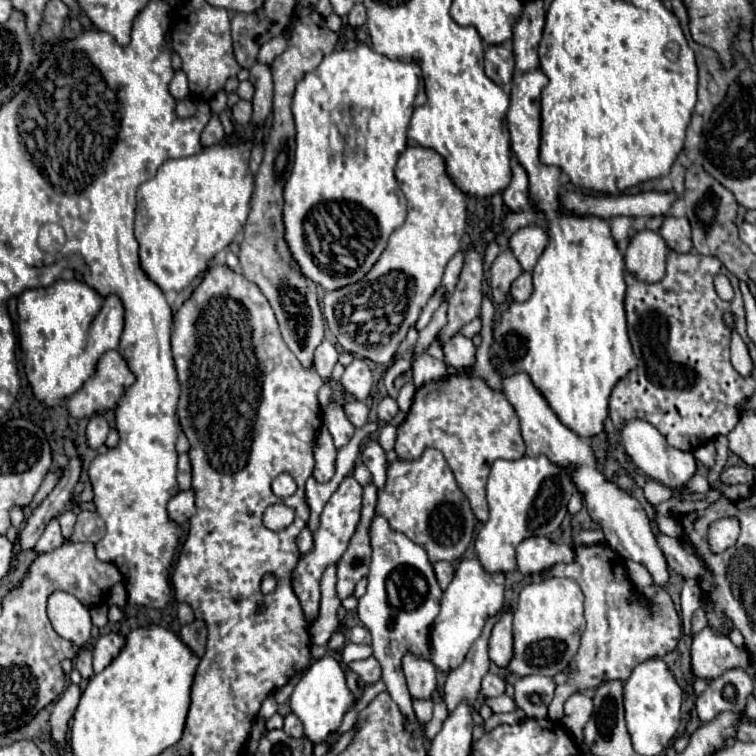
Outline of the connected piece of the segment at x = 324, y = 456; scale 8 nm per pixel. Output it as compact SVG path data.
M322 426L314 438L314 472L312 476L320 482L328 482L334 476L336 448L326 426Z

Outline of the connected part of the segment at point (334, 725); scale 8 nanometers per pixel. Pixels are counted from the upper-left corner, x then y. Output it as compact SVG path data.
M324 656L316 662L312 662L310 668L306 670L304 678L294 686L294 692L290 696L290 708L302 720L306 738L310 738L314 744L324 742L330 732L340 728L342 716L344 716L344 712L348 712L350 702L352 702L352 694L346 686L342 666L332 656Z

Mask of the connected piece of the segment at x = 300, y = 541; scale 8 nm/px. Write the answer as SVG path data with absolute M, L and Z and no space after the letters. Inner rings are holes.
M304 526L302 528L302 532L298 534L298 538L296 538L296 544L298 544L298 548L300 548L300 552L304 554L304 552L308 552L310 548L312 548L312 532L310 532L310 528L308 526Z

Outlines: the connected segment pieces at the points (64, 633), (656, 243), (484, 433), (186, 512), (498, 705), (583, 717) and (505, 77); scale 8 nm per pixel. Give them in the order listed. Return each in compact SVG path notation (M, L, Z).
M54 592L48 598L48 618L54 630L62 638L78 646L86 644L92 638L90 634L92 622L90 622L88 608L68 592Z
M644 230L630 240L624 262L634 278L654 284L660 282L666 274L666 254L668 246L664 238L658 232Z
M464 374L448 376L442 382L424 384L416 390L414 404L406 420L398 426L396 454L400 460L418 460L426 448L436 448L444 454L456 482L470 500L472 512L480 522L488 520L486 478L490 466L498 458L514 460L524 456L524 442L518 430L518 416L510 410L510 402L502 392L490 390L484 380Z
M186 490L186 492L178 492L170 502L168 502L168 516L172 522L178 522L178 524L186 524L192 514L196 512L196 506L194 506L194 492L192 490Z
M502 694L502 696L494 696L494 698L486 698L486 704L488 704L496 714L498 714L498 712L512 712L512 710L516 708L514 700L508 698L506 694Z
M572 694L564 704L564 718L562 724L572 734L572 738L580 744L582 742L582 728L592 714L592 698L586 694Z
M490 46L484 58L486 76L494 80L498 86L506 86L512 82L514 72L514 52L506 46Z

